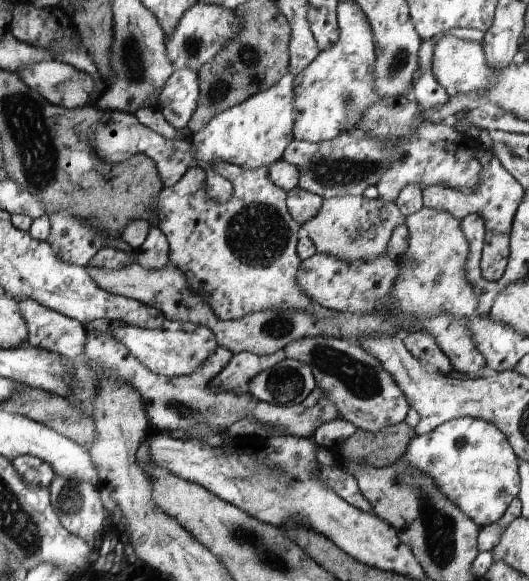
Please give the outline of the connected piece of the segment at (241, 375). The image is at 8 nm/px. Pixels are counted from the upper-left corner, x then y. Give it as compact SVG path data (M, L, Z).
M285 349L264 356L246 351L233 354L231 360L227 362L227 366L219 370L217 376L211 381L213 392L217 394L218 391L215 388L218 387L222 387L224 390L243 389L247 391L247 386L253 376L276 366L285 359L287 359Z

